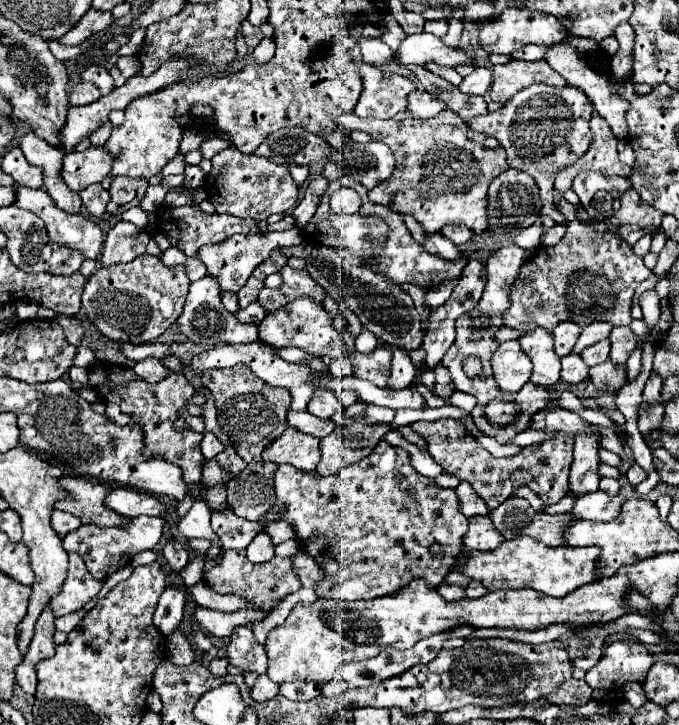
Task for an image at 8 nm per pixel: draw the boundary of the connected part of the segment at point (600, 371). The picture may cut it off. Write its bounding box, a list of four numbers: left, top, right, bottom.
[590,359,626,391]

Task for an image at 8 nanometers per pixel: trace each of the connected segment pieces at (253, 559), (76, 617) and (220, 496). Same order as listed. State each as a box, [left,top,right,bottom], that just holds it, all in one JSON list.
[[246,533,275,563],[56,611,88,633],[204,485,226,511]]

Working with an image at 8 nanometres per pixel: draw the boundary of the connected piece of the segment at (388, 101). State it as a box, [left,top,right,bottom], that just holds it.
[354,63,416,117]

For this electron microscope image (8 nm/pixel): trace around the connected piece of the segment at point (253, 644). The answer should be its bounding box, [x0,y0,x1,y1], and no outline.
[226,627,268,675]

